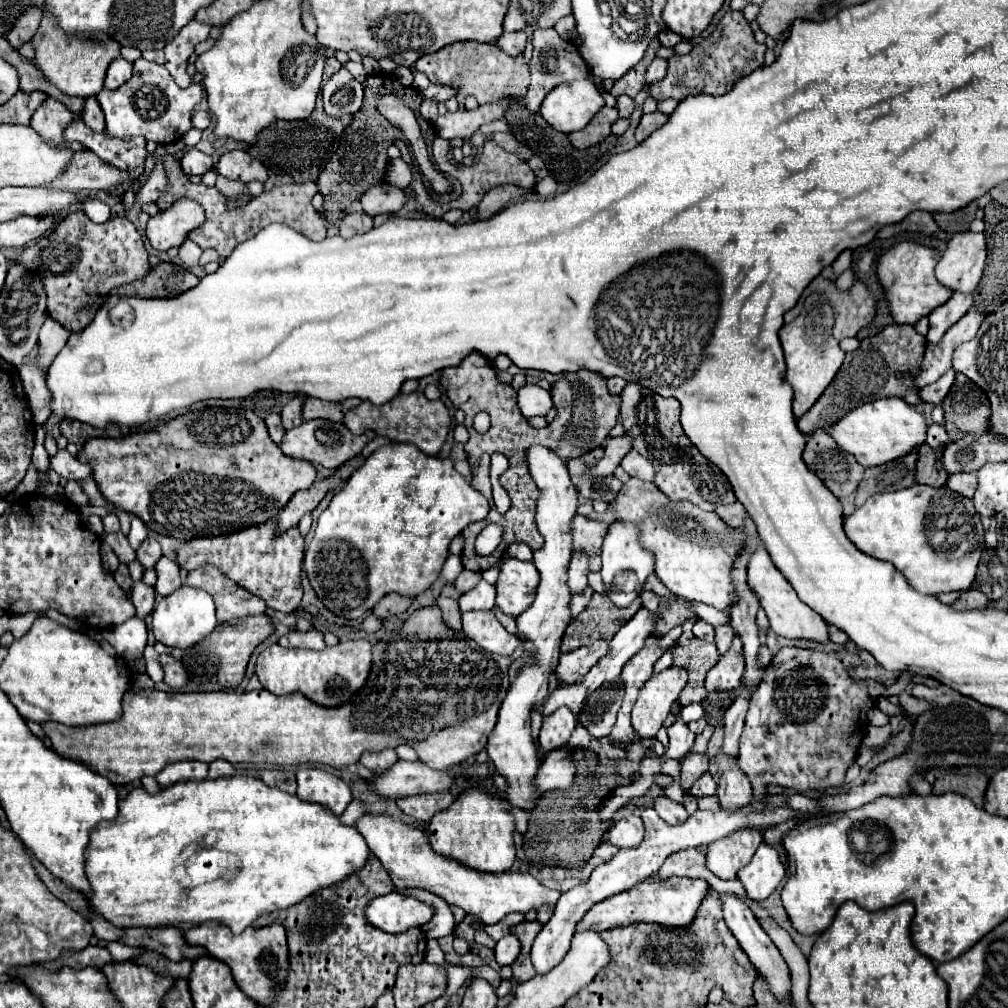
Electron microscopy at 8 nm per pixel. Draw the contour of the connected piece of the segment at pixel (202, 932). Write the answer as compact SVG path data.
M204 922L196 928L184 932L186 942L194 946L208 948L210 956L226 962L234 974L238 988L262 1006L272 1006L276 1000L276 990L286 984L288 978L288 944L286 944L286 930L280 924L252 928L248 926L242 934L232 934L228 926L218 922Z

